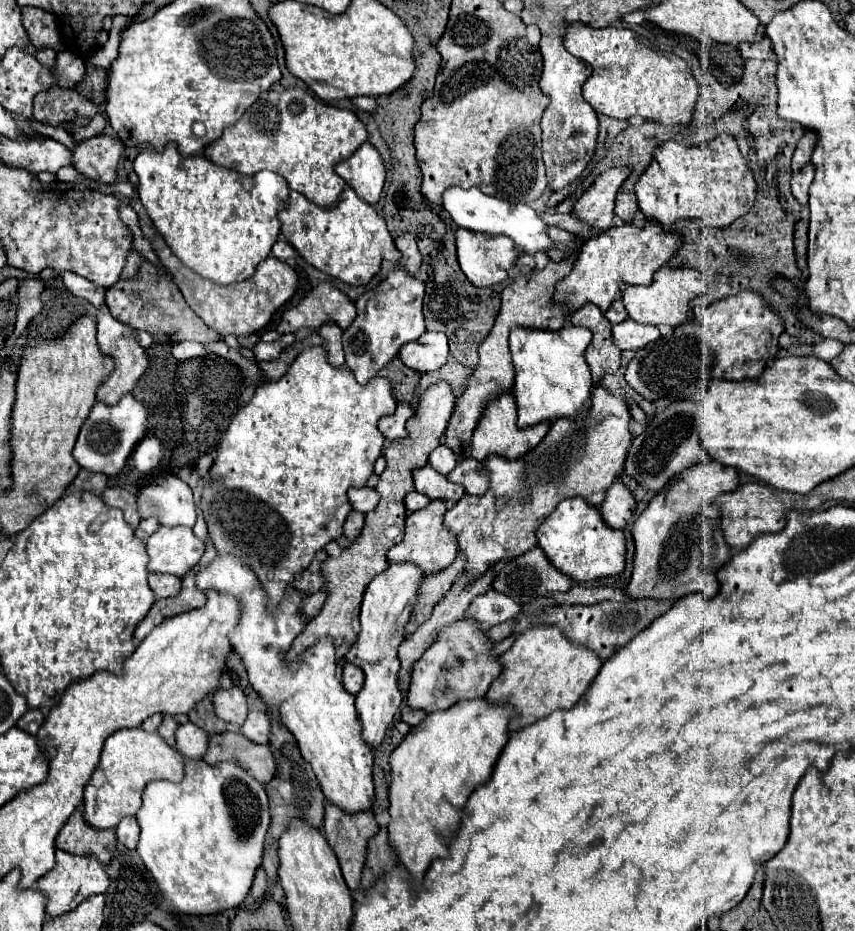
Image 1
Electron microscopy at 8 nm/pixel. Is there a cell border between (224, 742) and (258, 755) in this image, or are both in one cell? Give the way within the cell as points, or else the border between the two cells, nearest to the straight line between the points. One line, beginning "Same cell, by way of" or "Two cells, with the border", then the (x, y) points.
Same cell, by way of (240, 752)

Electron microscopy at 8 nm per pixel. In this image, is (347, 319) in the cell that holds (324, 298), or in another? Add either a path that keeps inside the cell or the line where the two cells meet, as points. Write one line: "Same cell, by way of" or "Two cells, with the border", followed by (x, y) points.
Same cell, by way of (323, 299)

